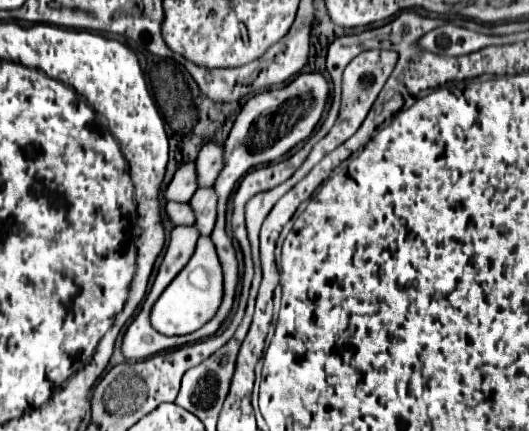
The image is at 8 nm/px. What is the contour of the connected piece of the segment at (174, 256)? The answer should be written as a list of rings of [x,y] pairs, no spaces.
[[[194,225],[174,227],[174,231],[170,235],[170,243],[166,247],[166,255],[164,255],[162,263],[160,263],[156,279],[160,277],[160,281],[164,285],[168,285],[178,275],[178,271],[190,261],[190,257],[194,255],[198,237],[200,237],[200,233],[198,233],[198,229]]]

